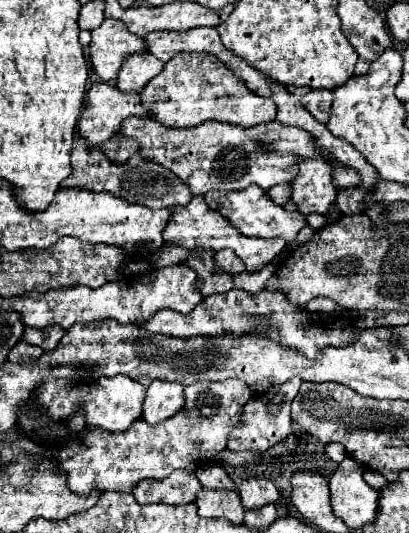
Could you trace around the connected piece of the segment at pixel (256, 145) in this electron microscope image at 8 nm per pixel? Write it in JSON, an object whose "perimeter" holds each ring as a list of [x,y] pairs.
{"perimeter":[[[127,117],[121,123],[121,129],[111,137],[129,137],[139,145],[139,155],[147,161],[159,163],[165,169],[173,171],[183,183],[187,183],[193,195],[205,195],[209,189],[247,189],[251,183],[259,185],[261,189],[269,189],[279,183],[291,181],[299,171],[297,159],[305,157],[325,157],[333,167],[333,183],[335,187],[351,187],[359,185],[360,177],[355,169],[345,169],[339,163],[331,161],[327,153],[323,153],[311,135],[299,127],[279,125],[279,121],[257,125],[257,127],[235,127],[227,123],[203,123],[195,129],[167,129],[149,117]]]}

